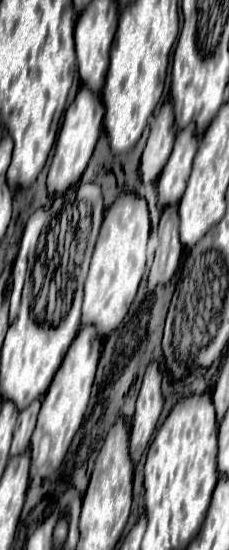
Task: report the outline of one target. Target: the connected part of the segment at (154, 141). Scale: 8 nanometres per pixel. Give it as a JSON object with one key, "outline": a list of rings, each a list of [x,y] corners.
{"outline":[[[166,102],[160,108],[160,112],[156,114],[148,144],[146,144],[144,154],[142,154],[140,174],[142,174],[144,182],[154,182],[160,176],[160,172],[164,170],[164,166],[172,154],[172,148],[174,148],[176,132],[178,132],[178,128],[174,122],[172,104]]]}

